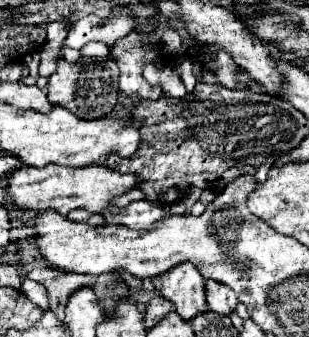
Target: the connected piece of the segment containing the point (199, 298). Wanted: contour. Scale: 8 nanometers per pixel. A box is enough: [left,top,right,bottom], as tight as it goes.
[152,263,208,319]

